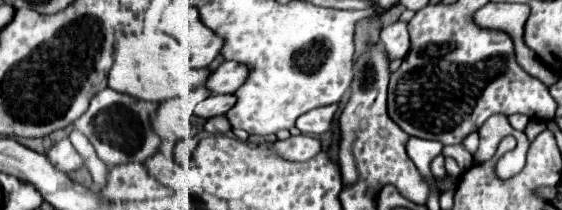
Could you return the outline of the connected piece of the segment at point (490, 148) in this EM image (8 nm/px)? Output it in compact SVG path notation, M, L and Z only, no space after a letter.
M492 116L490 120L486 120L486 124L482 124L482 126L478 128L478 134L480 134L480 144L478 144L478 150L472 154L474 164L476 164L476 162L482 164L482 162L490 160L490 158L494 156L494 152L496 152L500 140L502 140L504 136L514 136L514 138L518 140L518 144L530 144L524 132L514 130L514 128L508 124L506 116Z

